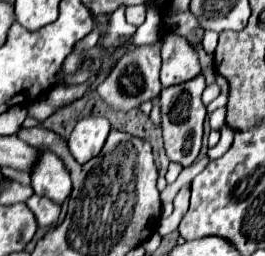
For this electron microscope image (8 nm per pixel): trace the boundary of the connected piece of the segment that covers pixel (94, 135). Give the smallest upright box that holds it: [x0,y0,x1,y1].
[67,118,111,164]

